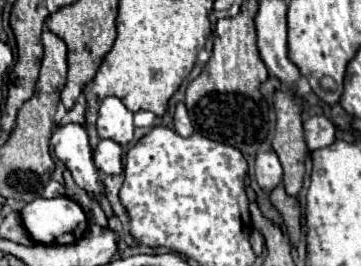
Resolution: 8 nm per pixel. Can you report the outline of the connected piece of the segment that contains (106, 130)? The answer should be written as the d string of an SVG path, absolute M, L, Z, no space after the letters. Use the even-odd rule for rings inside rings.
M105 97L97 117L99 139L111 139L119 145L127 145L133 139L133 113L117 97Z

